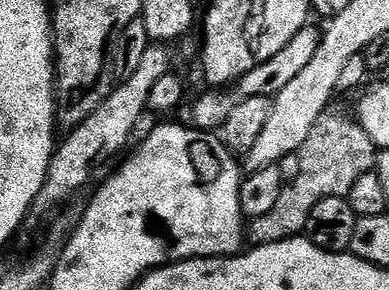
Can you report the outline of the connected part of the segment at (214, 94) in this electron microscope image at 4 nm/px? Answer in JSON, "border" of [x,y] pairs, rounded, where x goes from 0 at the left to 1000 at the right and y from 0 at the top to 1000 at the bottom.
{"border":[[[807,86],[776,93],[771,114],[761,114],[761,128],[751,128],[751,141],[740,141],[740,155],[730,155],[730,169],[720,169],[720,183],[710,183],[710,197],[658,224],[658,238],[627,252],[627,266],[609,286],[591,290],[586,307],[530,307],[530,317],[499,359],[494,359],[496,352],[486,359],[486,369],[491,366],[486,434],[506,438],[514,452],[550,459],[586,417],[596,376],[607,376],[607,362],[638,348],[638,334],[702,341],[720,321],[720,307],[733,307],[802,214],[802,197],[812,197],[812,169],[823,155],[828,128],[830,110],[820,97],[815,107]]]}

